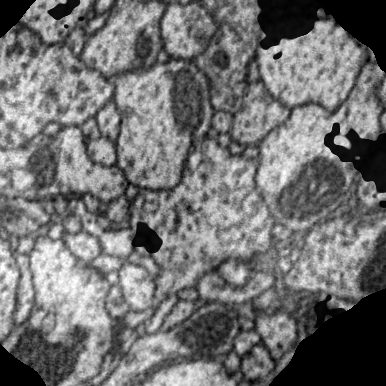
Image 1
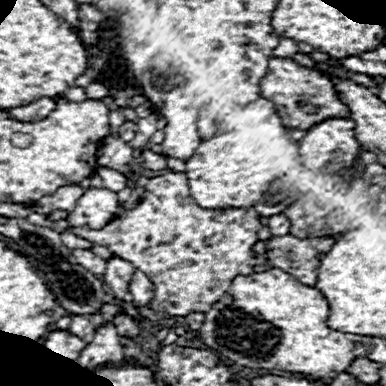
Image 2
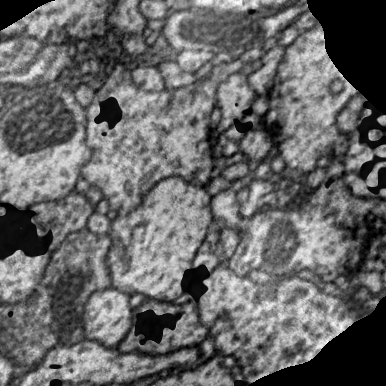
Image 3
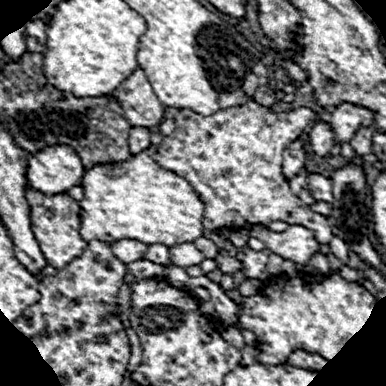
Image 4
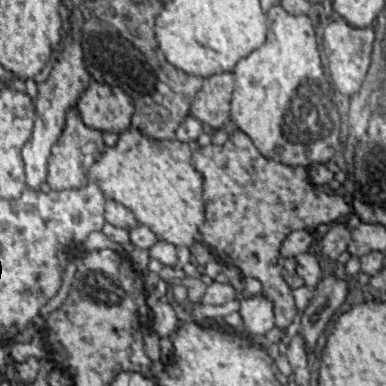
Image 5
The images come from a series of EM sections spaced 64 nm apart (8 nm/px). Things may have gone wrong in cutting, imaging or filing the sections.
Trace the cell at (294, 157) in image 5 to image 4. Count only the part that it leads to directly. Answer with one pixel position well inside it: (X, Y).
(192, 59)

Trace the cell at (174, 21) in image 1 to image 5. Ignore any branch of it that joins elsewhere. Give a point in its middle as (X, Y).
(106, 107)

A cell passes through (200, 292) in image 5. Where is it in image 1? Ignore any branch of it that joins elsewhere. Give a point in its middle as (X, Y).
(116, 209)

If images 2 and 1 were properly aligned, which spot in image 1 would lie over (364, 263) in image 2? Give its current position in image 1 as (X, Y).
(286, 58)

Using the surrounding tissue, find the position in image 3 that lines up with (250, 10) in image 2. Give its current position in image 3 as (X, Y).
(254, 350)

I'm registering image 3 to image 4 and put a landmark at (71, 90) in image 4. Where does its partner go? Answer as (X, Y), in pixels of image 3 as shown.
(39, 279)

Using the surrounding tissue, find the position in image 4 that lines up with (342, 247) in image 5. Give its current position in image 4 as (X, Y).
(332, 147)

